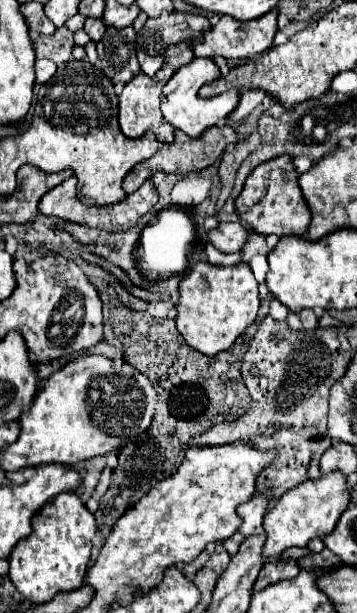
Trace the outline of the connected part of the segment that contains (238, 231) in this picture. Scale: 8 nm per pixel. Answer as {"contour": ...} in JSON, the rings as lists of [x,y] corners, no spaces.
{"contour":[[[220,223],[218,229],[208,231],[208,239],[222,253],[238,253],[246,243],[248,231],[240,223]]]}

